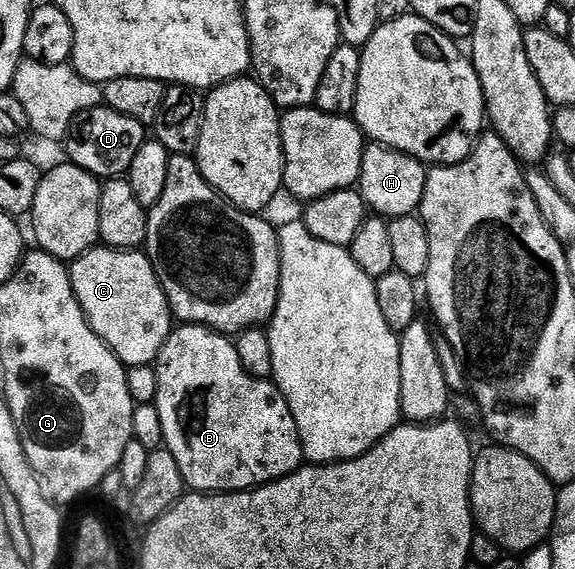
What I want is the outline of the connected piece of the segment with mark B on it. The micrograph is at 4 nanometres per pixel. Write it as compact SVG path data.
M201 324L175 327L156 361L160 426L165 451L176 458L180 474L198 494L249 492L282 480L303 467L302 443L292 410L277 384L250 376L240 362L235 341Z

